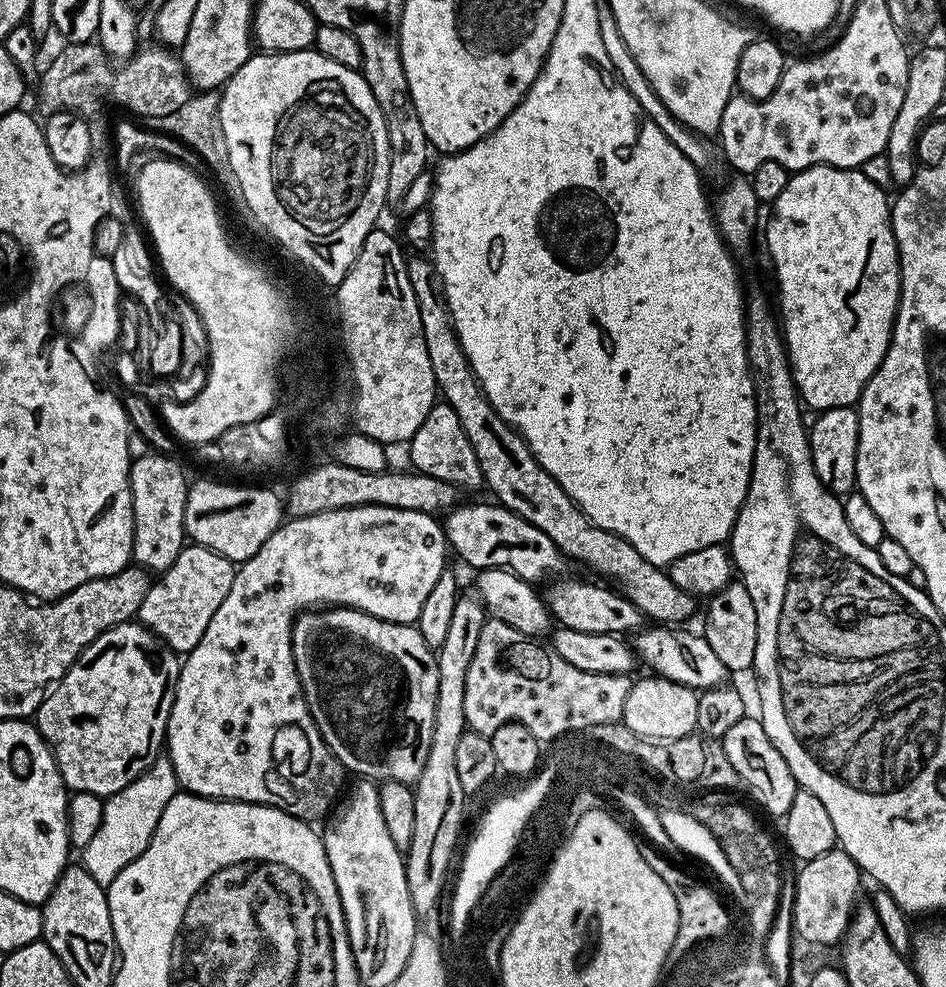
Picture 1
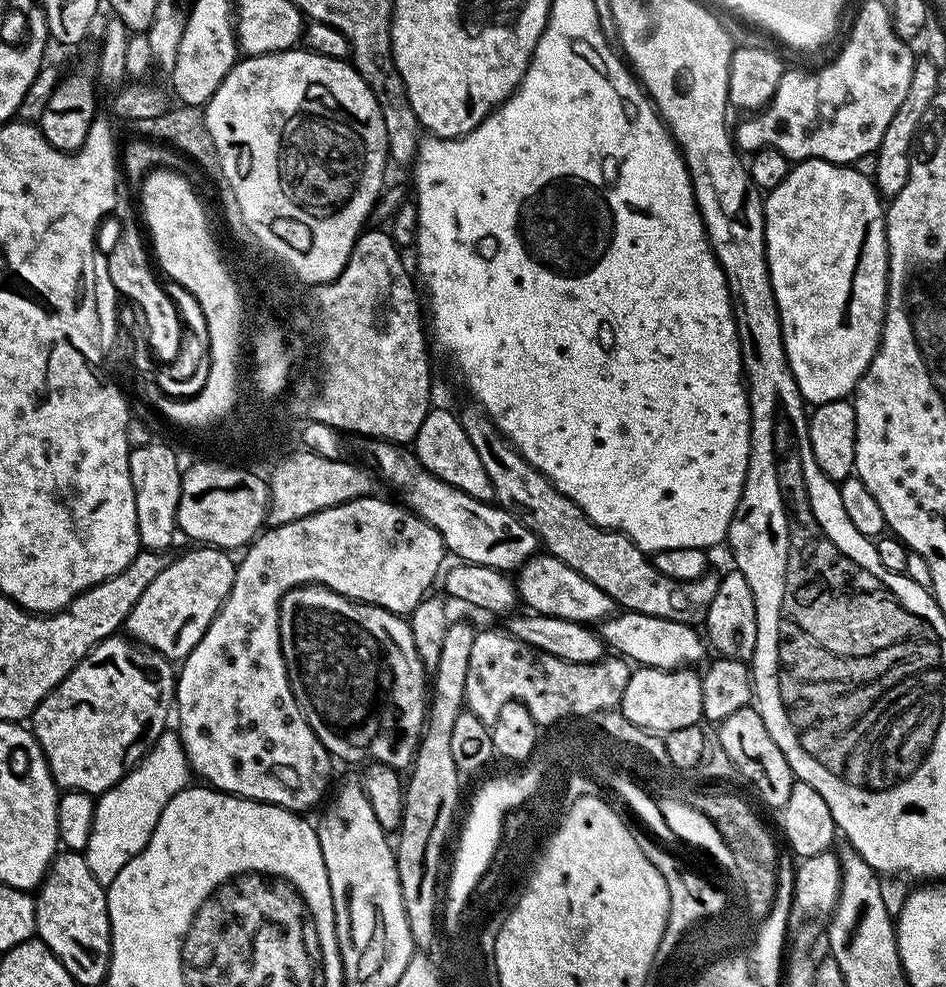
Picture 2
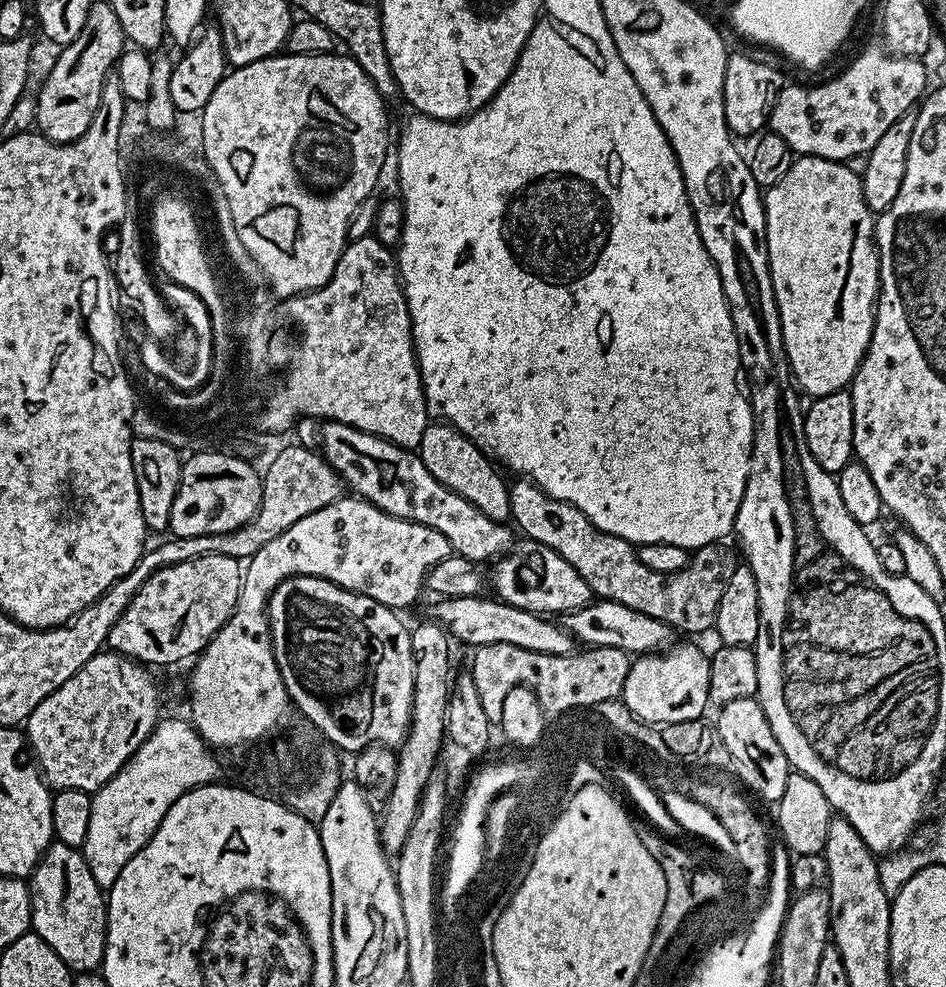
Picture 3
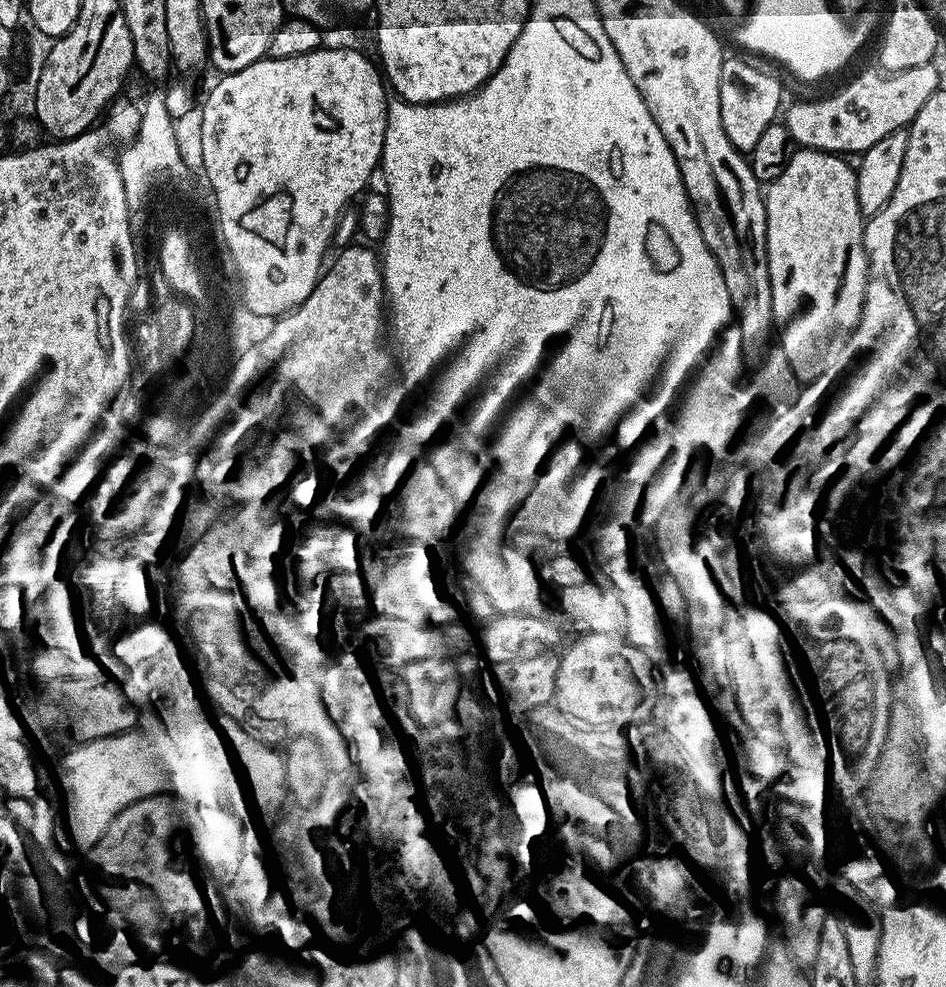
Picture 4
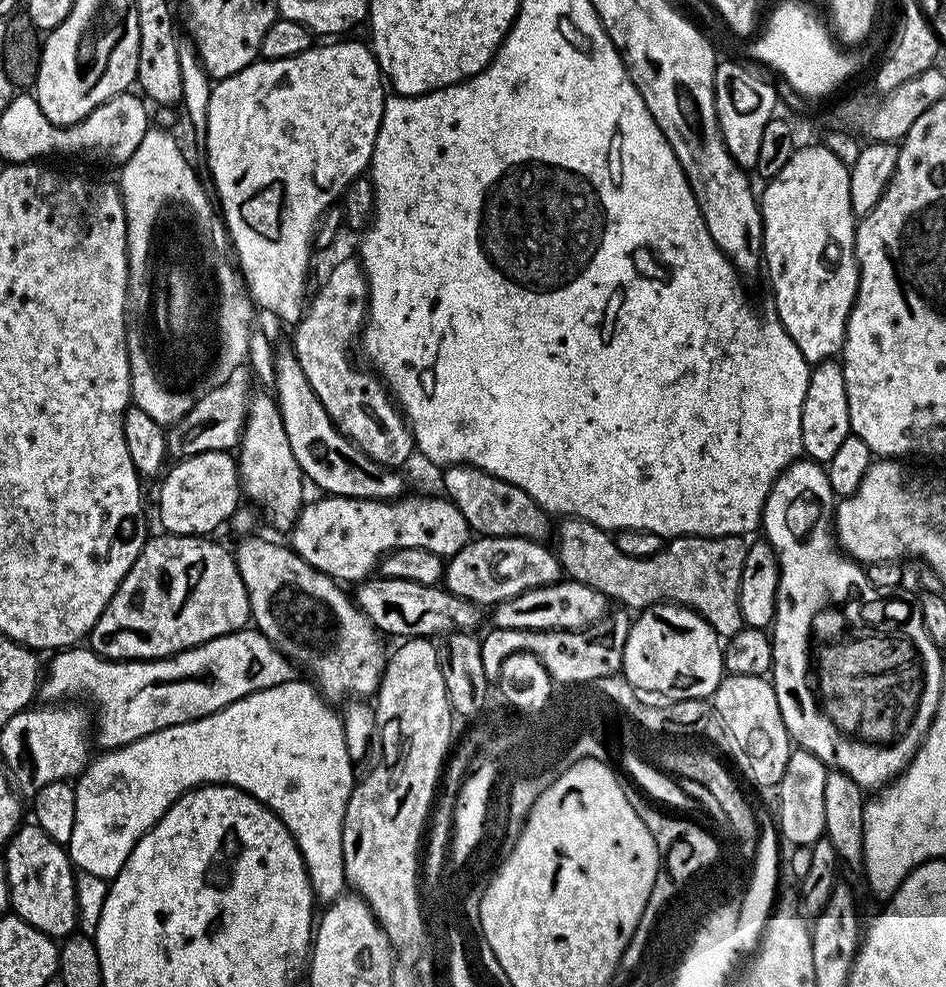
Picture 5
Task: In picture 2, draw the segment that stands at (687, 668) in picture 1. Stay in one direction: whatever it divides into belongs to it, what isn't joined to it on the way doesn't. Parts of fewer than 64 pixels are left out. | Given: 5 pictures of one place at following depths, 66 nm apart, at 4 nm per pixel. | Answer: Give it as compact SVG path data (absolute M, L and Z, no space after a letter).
M627 610L601 621L598 631L609 649L639 667L680 670L696 666L692 664L698 663L708 651L701 633L693 625Z

